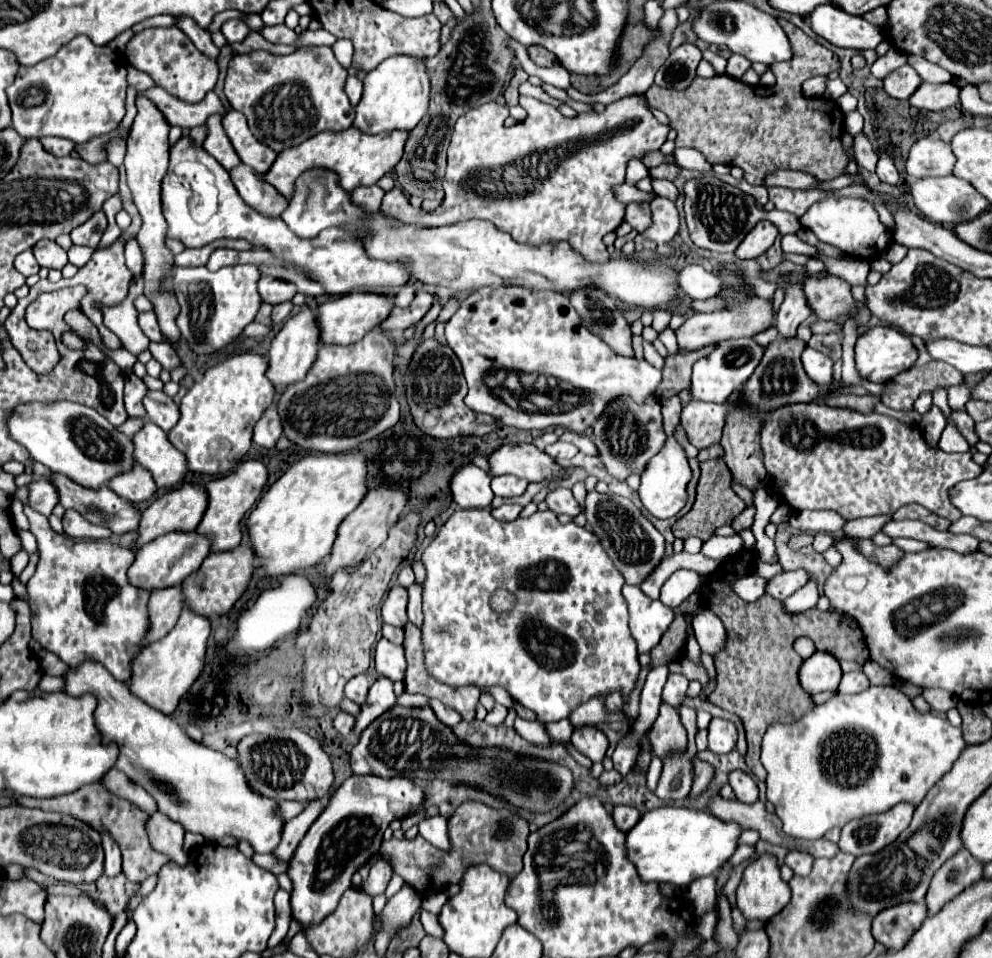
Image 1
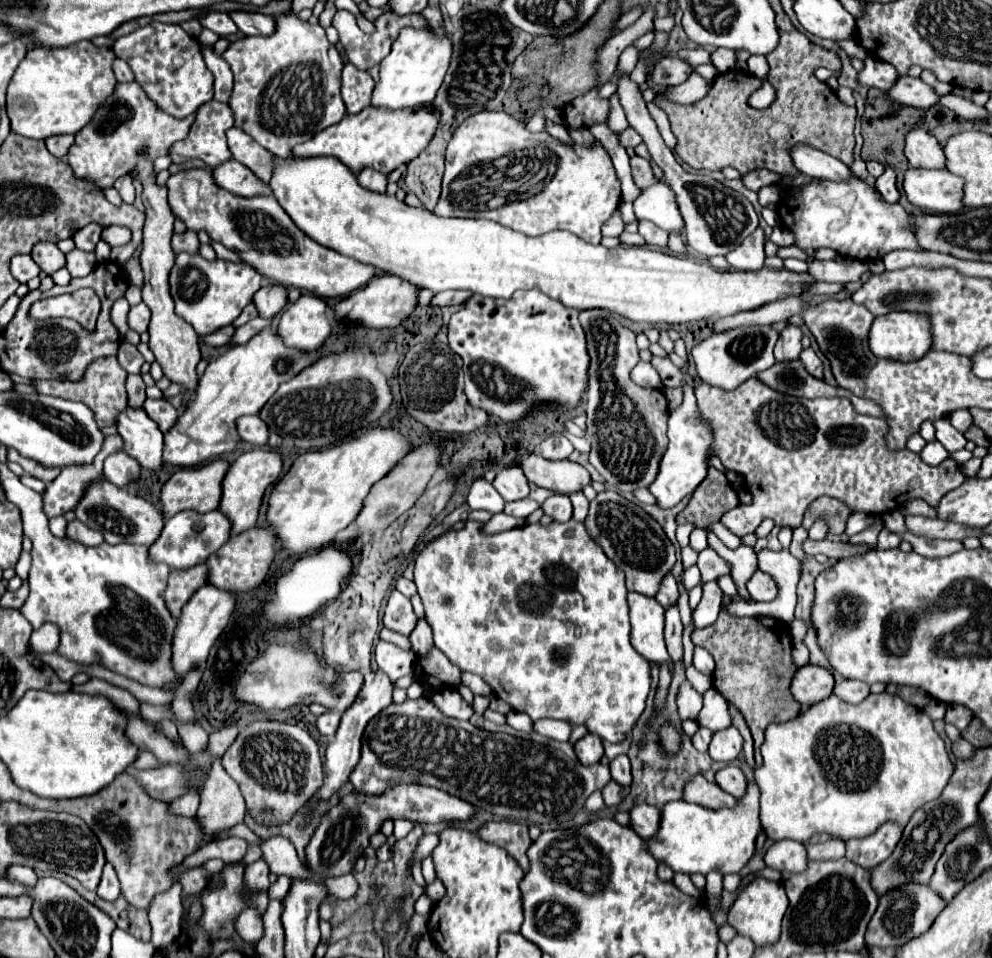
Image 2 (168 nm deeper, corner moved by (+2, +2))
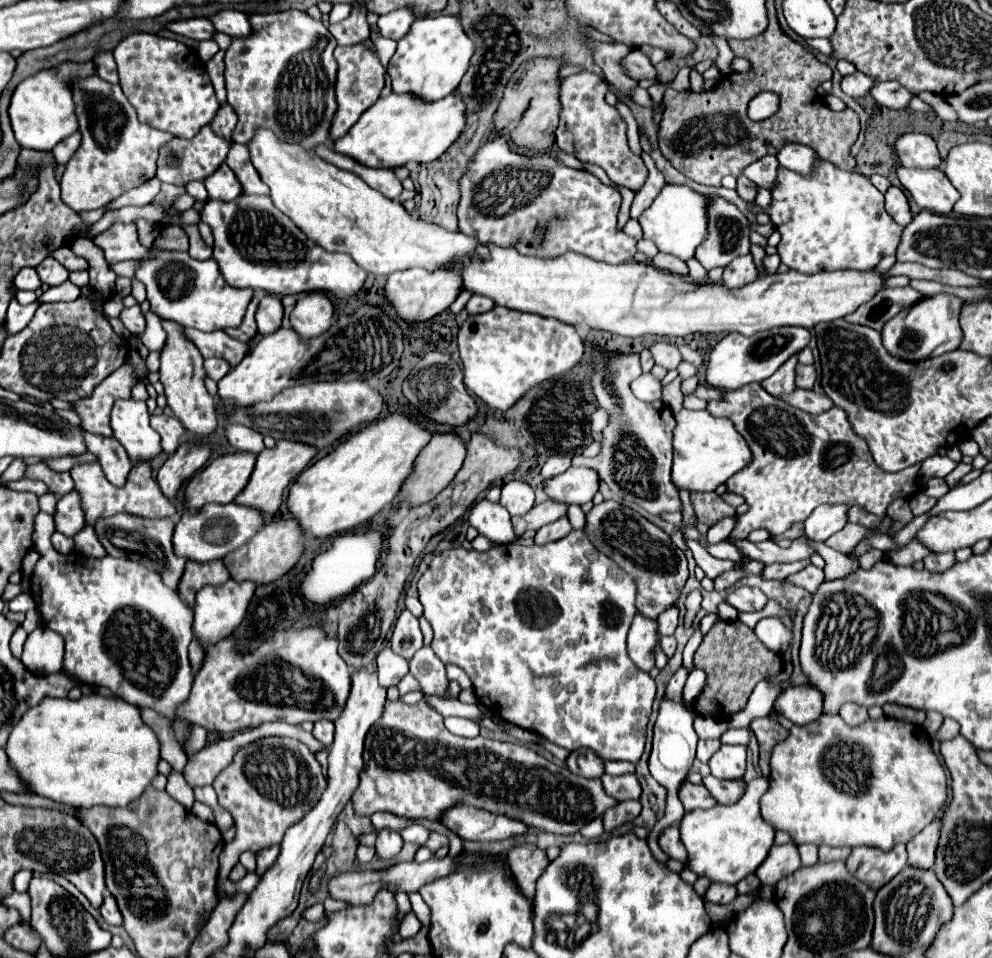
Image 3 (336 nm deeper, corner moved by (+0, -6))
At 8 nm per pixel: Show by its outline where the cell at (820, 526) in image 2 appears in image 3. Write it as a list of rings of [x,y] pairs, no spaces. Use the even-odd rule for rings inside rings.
[[[819,506],[805,520],[805,536],[813,542],[825,542],[829,536],[839,532],[847,524],[847,506]]]

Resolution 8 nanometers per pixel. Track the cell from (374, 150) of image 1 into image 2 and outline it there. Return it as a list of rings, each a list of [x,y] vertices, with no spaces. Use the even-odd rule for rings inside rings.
[[[367,106],[359,114],[345,116],[341,122],[321,130],[311,140],[299,144],[293,148],[293,154],[303,156],[335,156],[345,166],[349,166],[353,172],[363,170],[365,166],[373,166],[379,172],[393,172],[397,166],[407,164],[417,154],[421,154],[429,140],[433,138],[433,132],[439,124],[439,112],[431,106],[425,108],[405,108],[405,110],[391,110],[391,108],[377,108]]]

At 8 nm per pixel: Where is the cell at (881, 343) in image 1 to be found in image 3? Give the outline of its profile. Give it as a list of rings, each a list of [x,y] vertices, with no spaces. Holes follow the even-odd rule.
[[[937,294],[937,296],[923,298],[919,304],[915,304],[909,310],[899,312],[881,330],[885,350],[891,356],[907,360],[907,362],[919,362],[919,360],[935,358],[939,354],[955,350],[959,346],[961,338],[963,338],[961,328],[959,328],[959,308],[961,308],[961,304],[963,304],[963,300],[957,298],[957,296]]]

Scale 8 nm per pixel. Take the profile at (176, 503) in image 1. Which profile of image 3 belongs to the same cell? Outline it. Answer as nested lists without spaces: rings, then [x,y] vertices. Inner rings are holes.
[[[235,452],[235,454],[223,454],[215,460],[211,460],[209,466],[205,466],[201,472],[197,472],[187,488],[185,488],[185,506],[189,510],[203,508],[207,504],[229,504],[235,500],[235,496],[245,488],[251,472],[253,472],[255,456],[247,452]]]

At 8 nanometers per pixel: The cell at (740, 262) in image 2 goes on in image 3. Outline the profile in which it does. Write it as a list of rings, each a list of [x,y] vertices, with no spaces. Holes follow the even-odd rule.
[[[739,256],[735,258],[729,266],[725,266],[723,272],[723,284],[727,284],[729,288],[739,288],[751,280],[755,280],[759,276],[759,270],[753,262],[753,256]]]

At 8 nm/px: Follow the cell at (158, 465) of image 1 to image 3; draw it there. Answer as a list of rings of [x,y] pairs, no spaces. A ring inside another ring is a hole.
[[[117,400],[111,410],[111,428],[131,462],[149,462],[161,454],[159,434],[149,426],[145,402]]]

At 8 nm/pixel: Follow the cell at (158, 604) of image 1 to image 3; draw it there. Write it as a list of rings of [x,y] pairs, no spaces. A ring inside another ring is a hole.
[[[215,560],[211,564],[187,562],[181,582],[177,586],[177,594],[189,608],[193,608],[197,590],[201,590],[205,586],[219,586],[227,580],[229,580],[229,572],[223,566],[223,560]]]

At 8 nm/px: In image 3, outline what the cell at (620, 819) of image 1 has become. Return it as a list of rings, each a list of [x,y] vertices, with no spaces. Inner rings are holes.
[[[667,826],[659,834],[659,848],[669,856],[679,862],[685,860],[687,852],[683,852],[683,844],[679,844],[679,828],[677,826]]]

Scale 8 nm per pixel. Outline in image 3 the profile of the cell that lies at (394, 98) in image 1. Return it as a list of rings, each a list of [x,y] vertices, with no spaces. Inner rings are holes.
[[[437,16],[437,18],[415,20],[415,24],[411,24],[409,32],[397,42],[397,50],[387,66],[387,74],[391,76],[393,92],[395,94],[413,94],[425,102],[435,102],[435,100],[445,98],[447,94],[451,94],[459,86],[459,80],[463,78],[467,64],[473,56],[473,48],[475,46],[467,38],[467,34],[463,32],[457,16]]]

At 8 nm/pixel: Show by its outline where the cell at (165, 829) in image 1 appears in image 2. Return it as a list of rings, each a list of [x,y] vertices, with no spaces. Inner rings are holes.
[[[189,792],[189,794],[185,794],[185,796],[181,796],[181,798],[177,798],[177,800],[173,800],[171,802],[171,812],[175,814],[175,816],[195,816],[195,812],[197,812],[197,808],[199,808],[199,794],[197,792]]]

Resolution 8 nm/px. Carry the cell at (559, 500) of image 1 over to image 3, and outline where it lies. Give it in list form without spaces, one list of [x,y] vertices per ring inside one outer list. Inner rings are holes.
[[[561,516],[559,520],[551,522],[551,524],[545,524],[543,528],[537,530],[535,534],[535,544],[547,544],[547,542],[553,542],[553,540],[559,540],[563,536],[567,536],[569,532],[573,530],[571,522],[567,516]]]

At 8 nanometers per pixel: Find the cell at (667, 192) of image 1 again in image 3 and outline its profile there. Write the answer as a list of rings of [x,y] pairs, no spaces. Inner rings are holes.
[[[585,70],[583,74],[573,74],[563,78],[561,82],[561,104],[563,110],[559,114],[559,128],[555,132],[557,146],[583,162],[593,162],[601,166],[607,176],[621,186],[637,192],[647,180],[647,168],[641,156],[635,156],[627,146],[625,122],[619,116],[617,108],[605,102],[605,94],[609,92],[607,80],[599,74]]]

